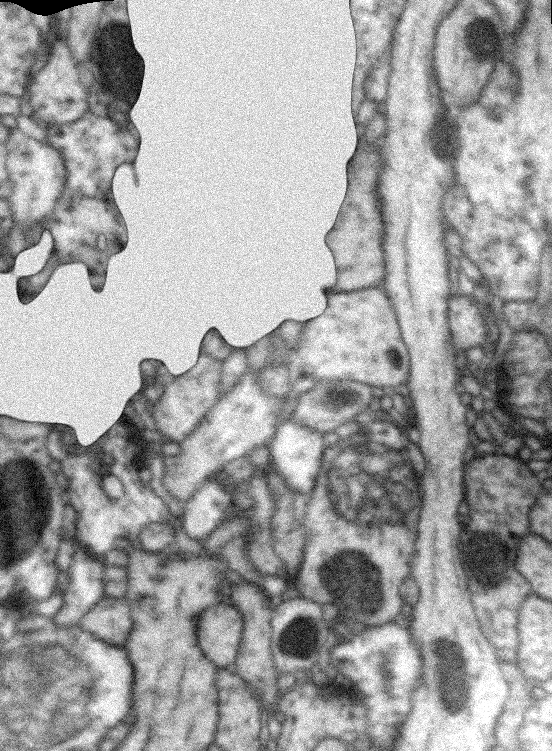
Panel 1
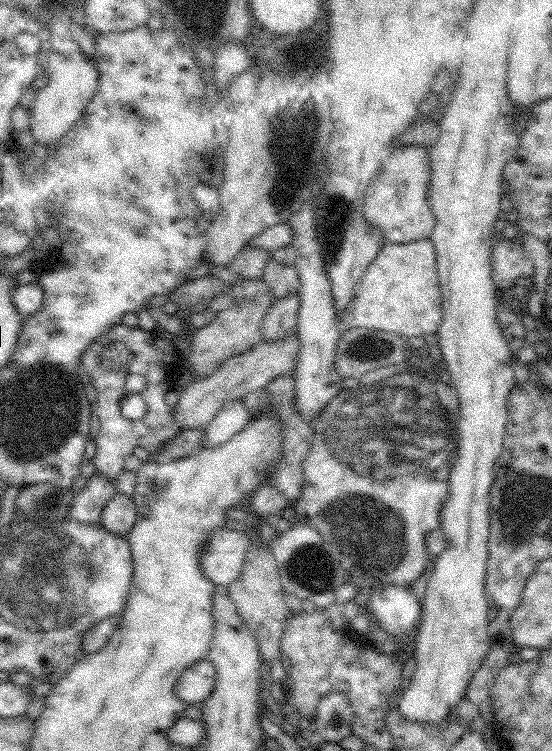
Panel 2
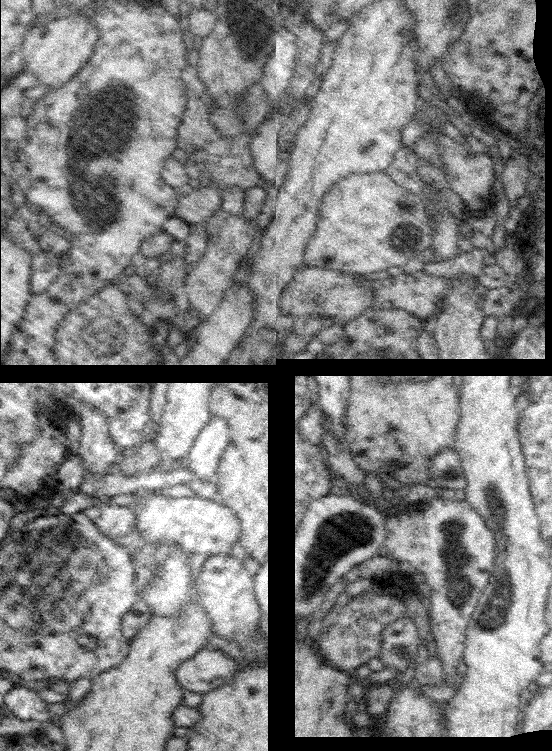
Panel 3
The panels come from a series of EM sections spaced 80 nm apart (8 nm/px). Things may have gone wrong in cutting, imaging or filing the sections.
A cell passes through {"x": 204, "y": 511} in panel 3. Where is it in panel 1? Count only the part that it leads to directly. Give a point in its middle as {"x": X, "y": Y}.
{"x": 220, "y": 632}

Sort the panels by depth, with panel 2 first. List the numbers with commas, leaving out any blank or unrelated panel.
2, 1, 3

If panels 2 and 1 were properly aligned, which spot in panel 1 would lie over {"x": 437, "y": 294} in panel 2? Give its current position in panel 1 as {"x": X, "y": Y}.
{"x": 398, "y": 349}

